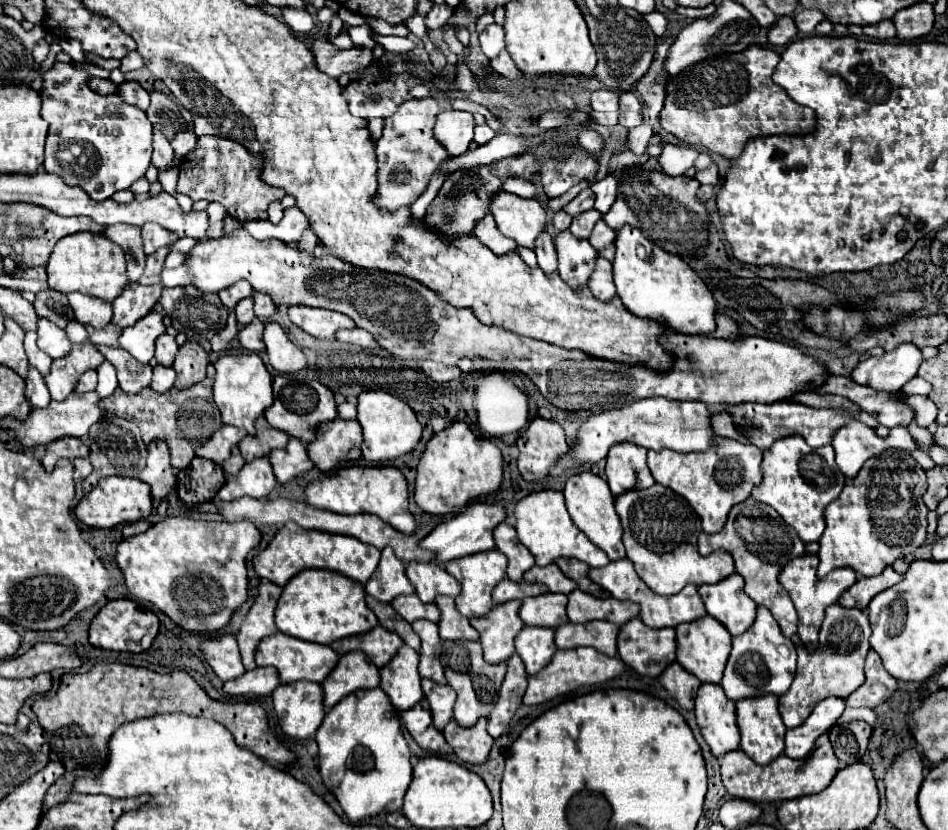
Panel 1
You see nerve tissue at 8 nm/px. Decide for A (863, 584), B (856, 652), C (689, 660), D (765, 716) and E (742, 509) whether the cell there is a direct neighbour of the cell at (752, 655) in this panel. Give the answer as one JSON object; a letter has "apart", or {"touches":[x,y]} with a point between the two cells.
{"A":"apart","B":{"touches":[791,683]},"C":{"touches":[727,660]},"D":{"touches":[758,697]},"E":{"touches":[774,620]}}

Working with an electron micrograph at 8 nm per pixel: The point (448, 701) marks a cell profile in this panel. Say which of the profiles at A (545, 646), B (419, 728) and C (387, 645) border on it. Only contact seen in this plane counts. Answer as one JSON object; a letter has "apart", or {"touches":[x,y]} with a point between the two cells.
{"A":"apart","B":{"touches":[431,715]},"C":"apart"}

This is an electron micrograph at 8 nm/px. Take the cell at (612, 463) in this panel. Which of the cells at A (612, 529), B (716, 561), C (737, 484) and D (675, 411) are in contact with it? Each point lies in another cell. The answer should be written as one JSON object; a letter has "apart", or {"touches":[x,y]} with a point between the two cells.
{"A":{"touches":[609,487]},"B":{"touches":[634,489]},"C":{"touches":[649,468]},"D":{"touches":[626,441]}}

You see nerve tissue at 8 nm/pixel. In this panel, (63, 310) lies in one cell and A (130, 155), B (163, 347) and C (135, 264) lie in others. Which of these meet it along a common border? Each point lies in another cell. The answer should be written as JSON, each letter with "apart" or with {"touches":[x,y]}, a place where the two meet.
{"A":"apart","B":"apart","C":"apart"}

